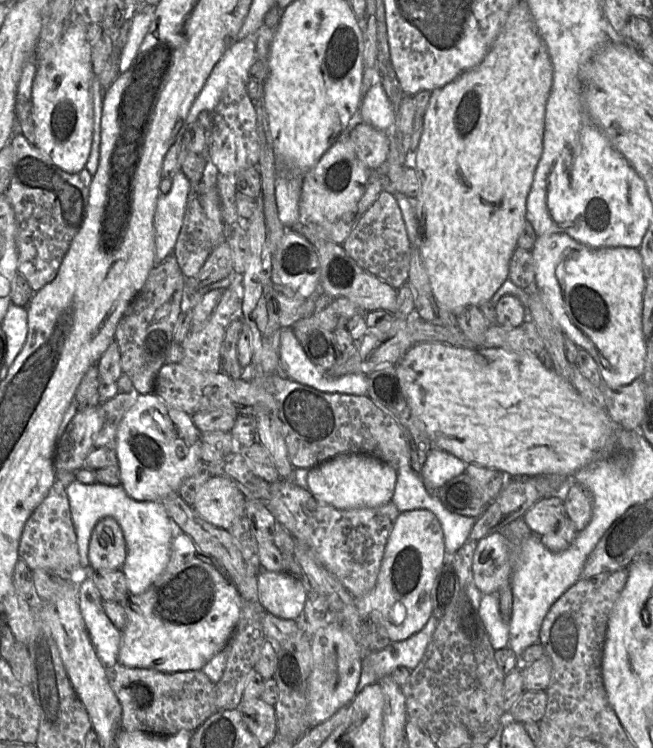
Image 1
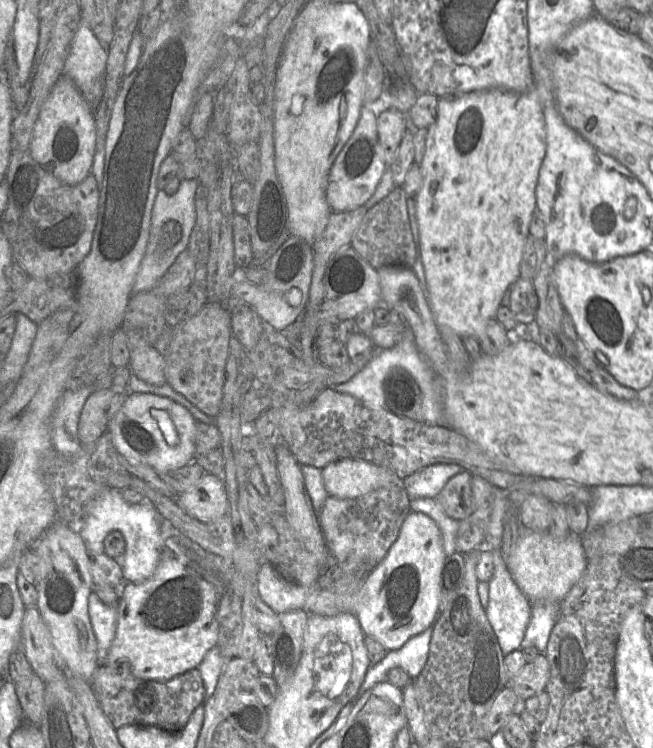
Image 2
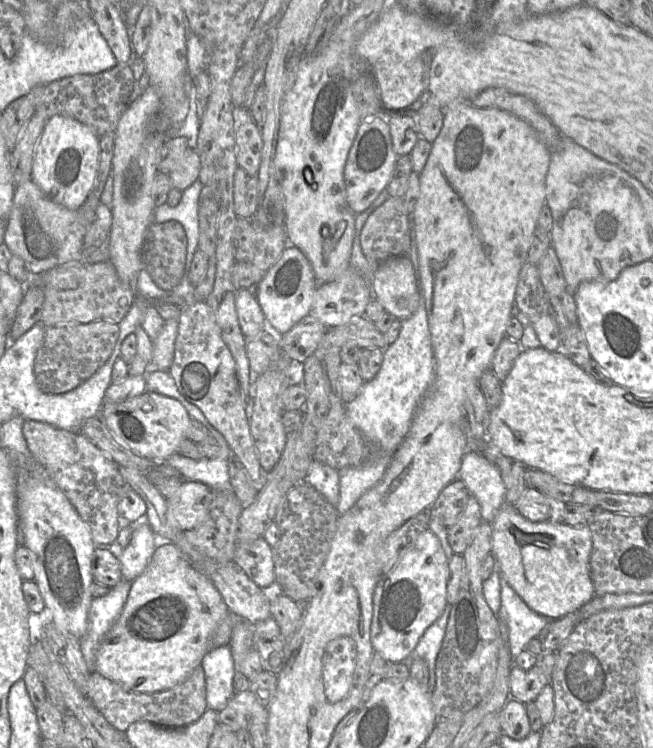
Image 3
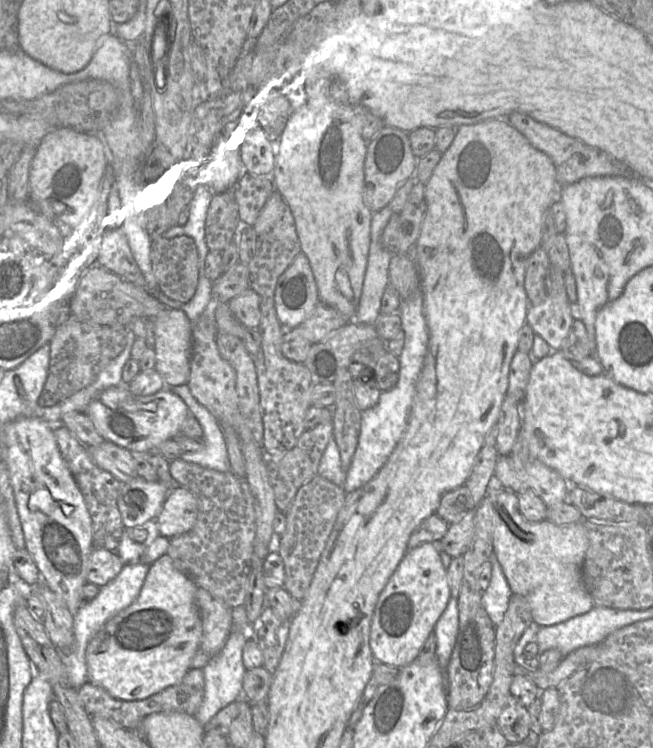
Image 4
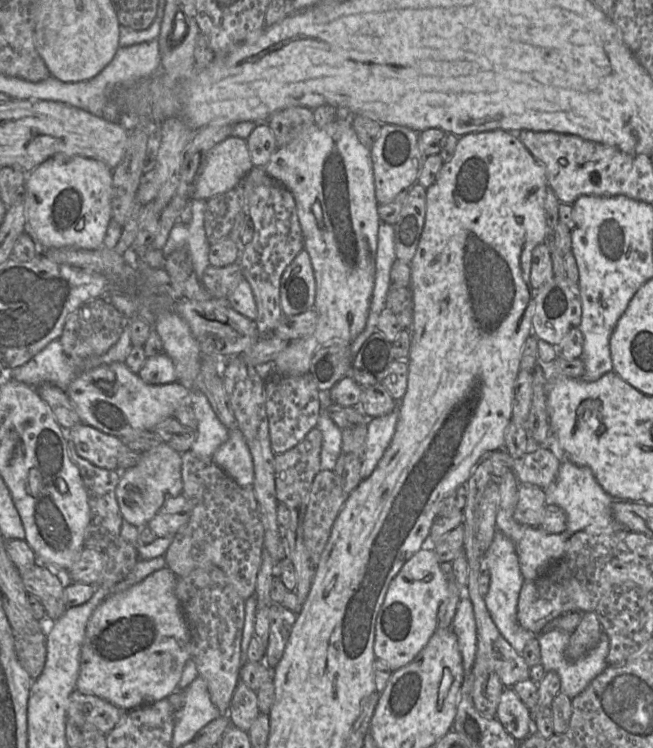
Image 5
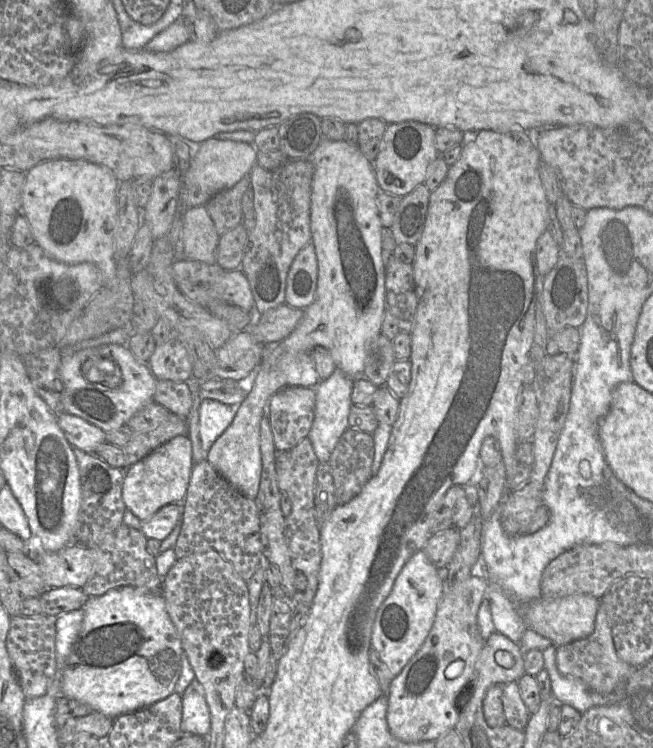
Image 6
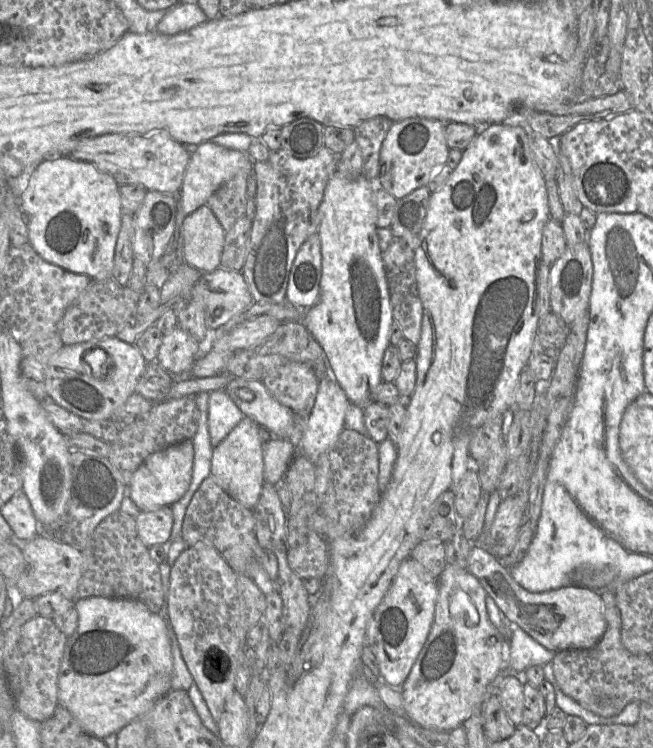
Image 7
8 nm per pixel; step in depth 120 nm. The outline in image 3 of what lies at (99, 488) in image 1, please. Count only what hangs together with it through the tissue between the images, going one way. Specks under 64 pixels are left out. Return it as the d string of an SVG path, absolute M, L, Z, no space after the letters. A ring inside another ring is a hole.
M149 524L133 529L131 541L119 557L123 579L133 581L138 578L148 566L156 548L156 534Z

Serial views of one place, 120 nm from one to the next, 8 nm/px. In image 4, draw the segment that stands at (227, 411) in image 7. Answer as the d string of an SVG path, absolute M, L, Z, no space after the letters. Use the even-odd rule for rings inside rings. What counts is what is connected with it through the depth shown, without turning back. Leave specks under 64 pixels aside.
M187 384L168 385L173 393L178 395L187 405L190 413L195 416L201 425L205 447L196 452L183 452L178 457L204 468L226 472L230 471L227 454L227 445L218 420L191 394Z

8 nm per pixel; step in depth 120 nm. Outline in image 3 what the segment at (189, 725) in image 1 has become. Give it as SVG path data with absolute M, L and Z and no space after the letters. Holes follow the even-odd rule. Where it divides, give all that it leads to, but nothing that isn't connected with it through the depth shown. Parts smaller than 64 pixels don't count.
M201 664L177 686L153 693L128 691L94 670L90 673L87 697L107 721L122 732L138 721L170 728L184 727L198 720L207 709L206 681Z

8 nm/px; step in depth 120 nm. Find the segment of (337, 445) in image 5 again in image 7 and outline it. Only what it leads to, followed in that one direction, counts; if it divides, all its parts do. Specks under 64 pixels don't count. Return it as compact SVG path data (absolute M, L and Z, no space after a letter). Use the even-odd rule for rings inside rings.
M331 375L320 376L314 406L305 419L299 451L316 465L320 455L328 452L344 430L344 418L351 403Z

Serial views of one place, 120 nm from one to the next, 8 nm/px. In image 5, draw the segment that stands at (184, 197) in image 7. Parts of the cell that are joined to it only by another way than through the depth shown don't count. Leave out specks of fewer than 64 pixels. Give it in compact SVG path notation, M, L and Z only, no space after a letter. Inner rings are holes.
M228 136L215 145L193 187L193 199L208 200L241 183L253 168L245 139Z

